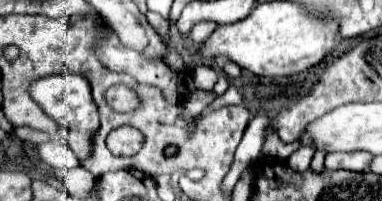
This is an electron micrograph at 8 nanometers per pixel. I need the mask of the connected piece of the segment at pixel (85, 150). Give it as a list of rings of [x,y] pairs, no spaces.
[[[47,75],[31,81],[29,95],[51,119],[57,121],[59,137],[65,141],[65,145],[71,147],[83,165],[83,161],[91,157],[91,135],[95,135],[99,129],[99,109],[91,95],[91,85],[87,85],[87,79],[79,75]]]

